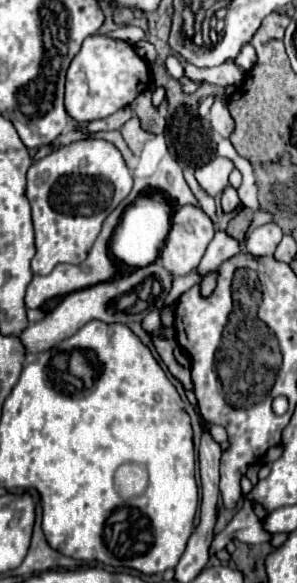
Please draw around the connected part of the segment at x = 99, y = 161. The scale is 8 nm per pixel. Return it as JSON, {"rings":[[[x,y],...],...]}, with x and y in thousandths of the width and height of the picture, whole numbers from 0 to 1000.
{"rings":[[[347,238],[259,242],[118,276],[91,297],[91,341],[111,362],[125,427],[104,465],[158,472],[199,451],[266,455],[300,437],[347,379],[434,334],[441,321],[448,300],[407,259]]]}

